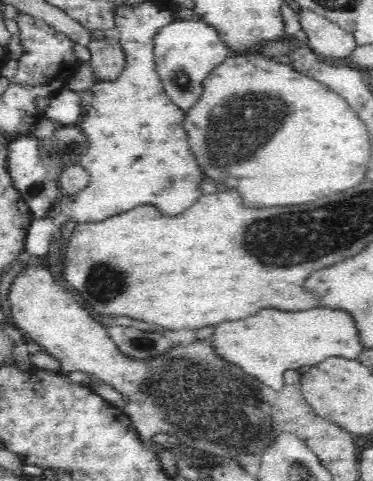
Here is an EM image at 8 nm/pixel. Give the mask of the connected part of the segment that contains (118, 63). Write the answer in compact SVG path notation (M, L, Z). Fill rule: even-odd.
M94 39L87 44L96 80L116 80L126 66L126 51L119 40Z

